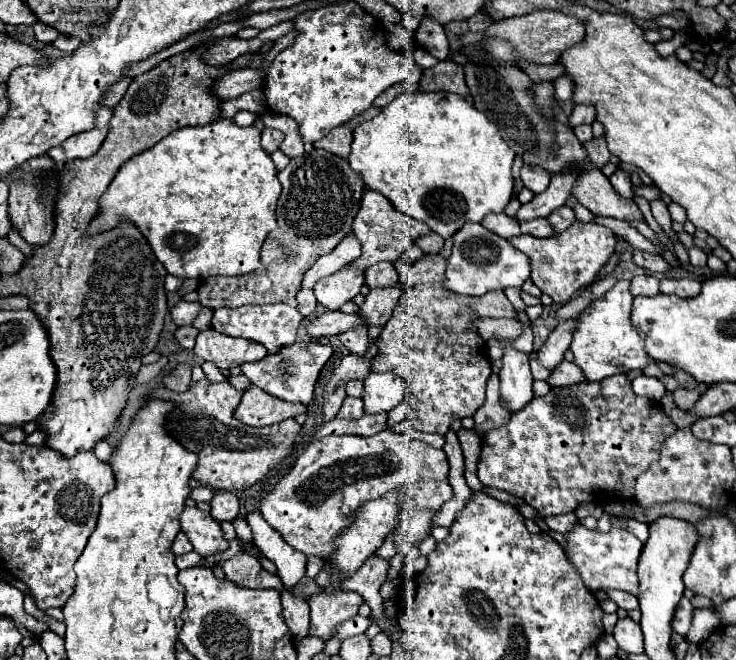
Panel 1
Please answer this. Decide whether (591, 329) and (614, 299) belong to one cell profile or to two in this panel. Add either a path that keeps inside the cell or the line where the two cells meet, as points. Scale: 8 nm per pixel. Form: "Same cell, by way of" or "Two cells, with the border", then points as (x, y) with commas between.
Same cell, by way of (603, 314)

